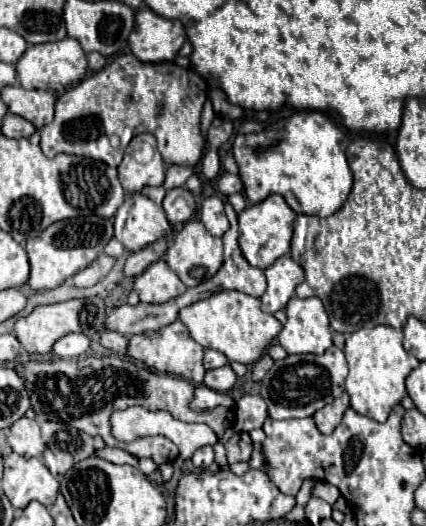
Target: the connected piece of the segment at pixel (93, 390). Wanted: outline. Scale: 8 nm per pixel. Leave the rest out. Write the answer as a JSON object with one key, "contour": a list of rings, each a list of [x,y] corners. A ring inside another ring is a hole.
{"contour":[[[116,354],[96,358],[88,356],[84,362],[80,360],[80,366],[76,360],[54,360],[54,362],[28,362],[26,366],[16,368],[16,372],[26,380],[26,390],[32,396],[32,408],[36,414],[44,416],[46,420],[58,420],[64,424],[70,424],[90,436],[102,436],[106,446],[118,446],[130,452],[136,458],[152,458],[158,466],[164,462],[174,462],[178,452],[176,446],[164,438],[164,436],[152,436],[152,438],[140,438],[130,444],[116,442],[110,434],[110,412],[114,408],[140,404],[150,406],[154,410],[168,410],[174,418],[184,422],[204,422],[208,424],[216,436],[222,436],[226,428],[234,424],[234,410],[218,406],[214,410],[194,410],[190,408],[194,386],[178,376],[172,374],[156,374],[148,370],[142,364],[128,362]]]}

